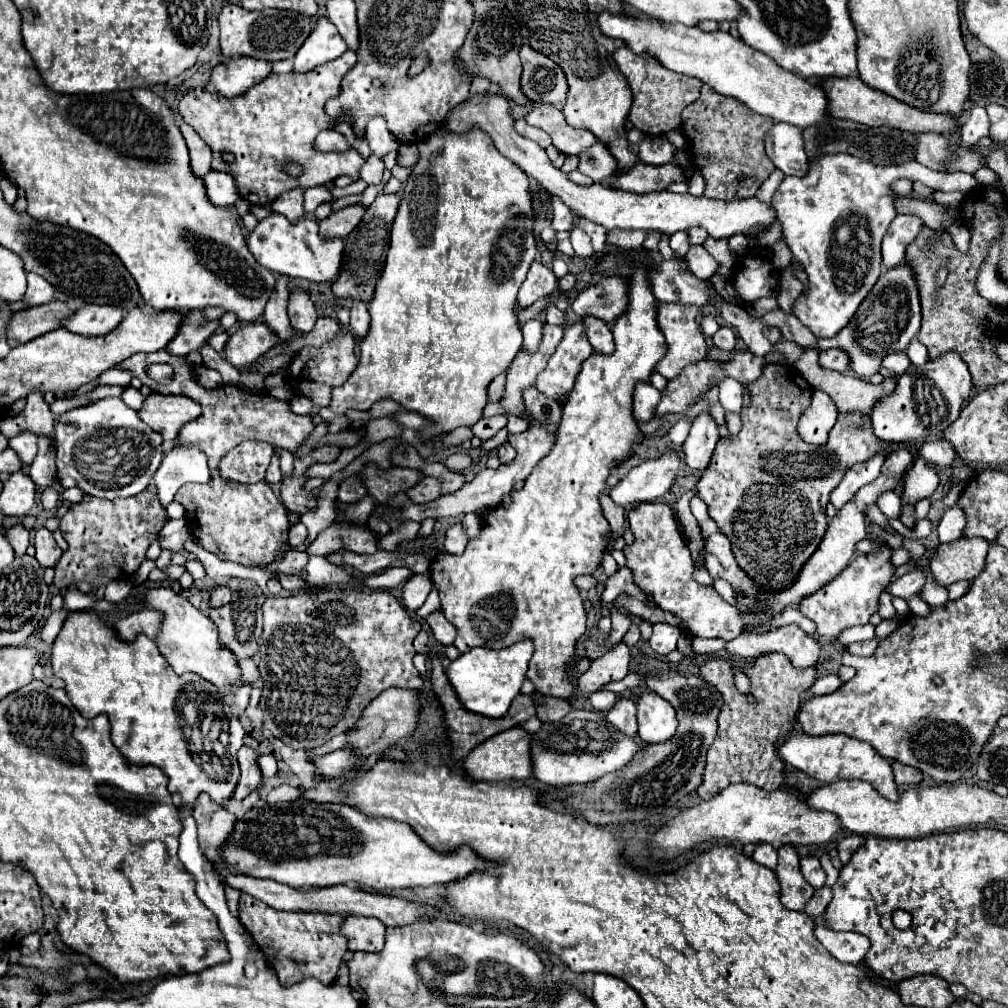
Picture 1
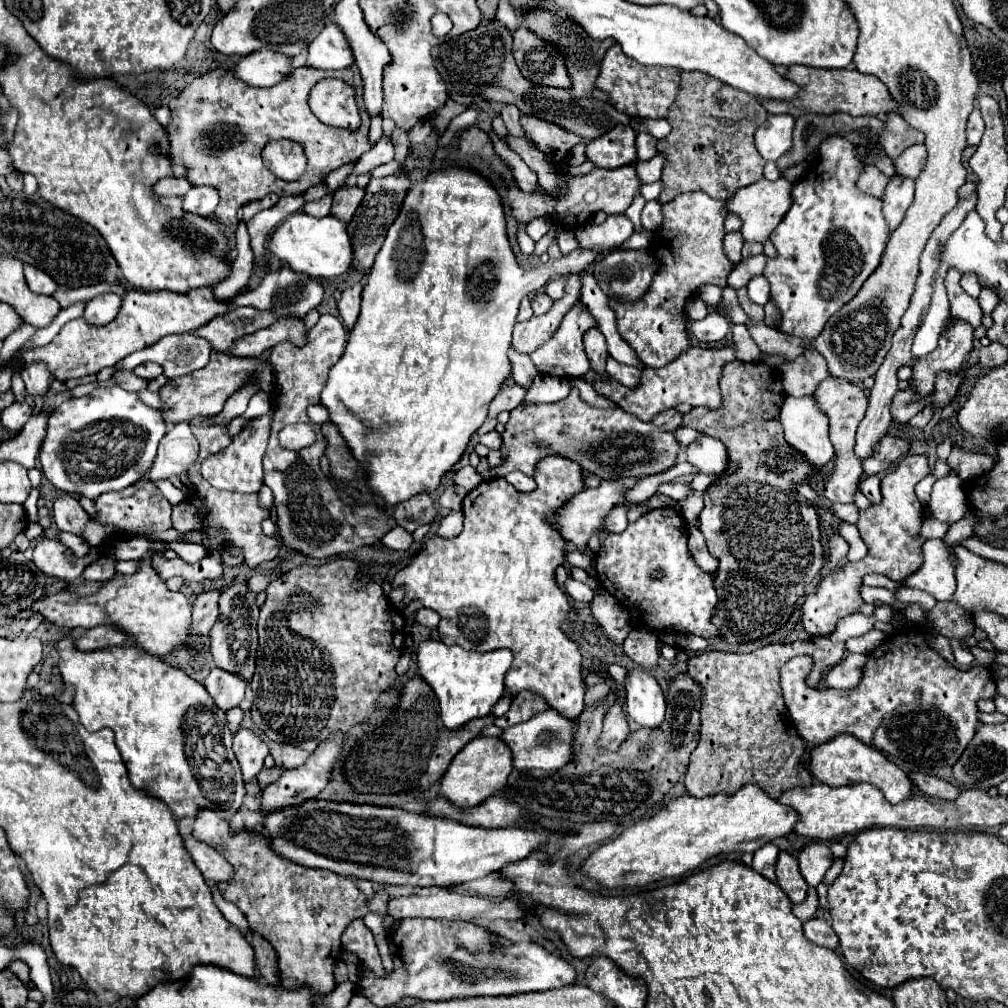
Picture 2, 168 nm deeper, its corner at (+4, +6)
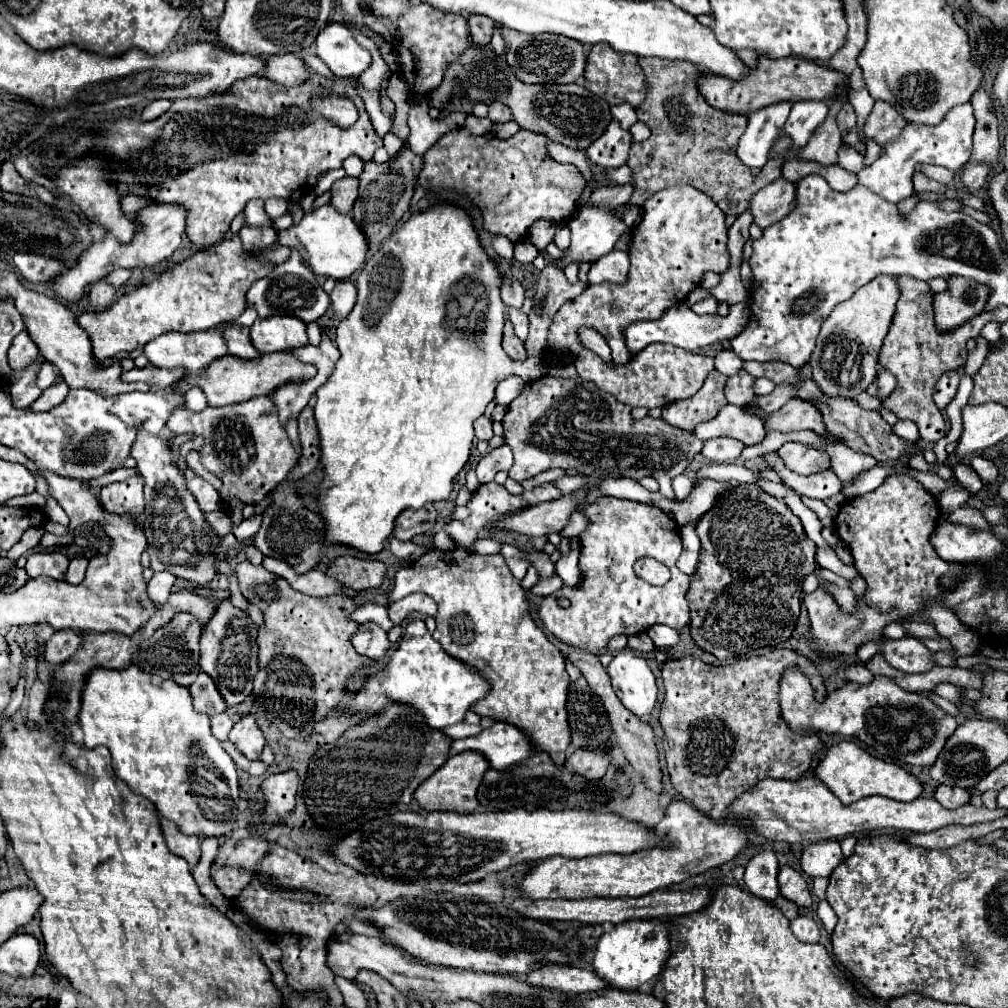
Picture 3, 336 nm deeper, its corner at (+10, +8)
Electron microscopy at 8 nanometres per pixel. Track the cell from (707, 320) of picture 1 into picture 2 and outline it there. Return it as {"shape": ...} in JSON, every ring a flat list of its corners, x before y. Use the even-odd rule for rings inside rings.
{"shape":[[694,295,686,303,686,315,690,319,702,319,708,315,708,305,702,299,698,299,698,295]]}

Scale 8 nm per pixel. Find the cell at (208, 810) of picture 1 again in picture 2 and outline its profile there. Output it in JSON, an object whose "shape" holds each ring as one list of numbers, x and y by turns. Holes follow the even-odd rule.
{"shape":[[202,809,198,813,198,819,194,823,194,837,214,847,234,867,234,879,226,883,216,883,216,887,224,899,234,903,244,913,250,929,260,933,264,939,268,939,270,945,276,949,282,987,286,989,310,987,314,995,328,995,330,991,334,991,336,987,334,965,340,959,340,935,344,933,344,929,354,919,362,919,368,913,378,913,382,917,388,915,386,911,388,891,384,887,376,891,374,899,368,899,348,877,334,875,332,871,310,871,310,867,298,867,296,863,286,863,286,859,278,859,278,855,270,851,270,843,266,843,266,835,254,835,248,831,230,835,228,821,224,821,214,811]]}

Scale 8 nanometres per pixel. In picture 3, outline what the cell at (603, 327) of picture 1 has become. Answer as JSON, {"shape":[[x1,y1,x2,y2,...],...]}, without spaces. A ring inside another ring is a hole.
{"shape":[[656,343,656,345,648,345,646,349,642,349,636,357,632,357,628,365,608,367,590,349,582,349,574,365,576,365,578,377,582,377,584,381,596,383,598,389,614,395,620,403,630,405,630,407,654,409,654,407,668,405,668,401,694,397,700,391,708,373,714,369,714,359,692,353,692,351,684,351,674,345]]}

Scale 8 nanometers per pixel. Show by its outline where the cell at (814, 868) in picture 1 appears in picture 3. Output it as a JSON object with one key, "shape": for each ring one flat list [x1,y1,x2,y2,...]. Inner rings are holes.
{"shape":[[838,841,812,843,802,851,802,869,810,877,830,877,830,873,842,863,844,855]]}

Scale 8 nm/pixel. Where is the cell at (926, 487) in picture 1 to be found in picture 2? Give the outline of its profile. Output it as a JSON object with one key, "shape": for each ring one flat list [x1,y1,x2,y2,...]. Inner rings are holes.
{"shape":[[924,455,904,457,882,477,882,501,860,511,856,527,868,547,868,555,862,559,862,567,868,567,868,573,882,573,890,579,898,577,898,583,904,583,904,579,922,565,922,545,926,539,920,537,920,527,924,505,918,501,914,489,928,473,932,473,932,469]]}

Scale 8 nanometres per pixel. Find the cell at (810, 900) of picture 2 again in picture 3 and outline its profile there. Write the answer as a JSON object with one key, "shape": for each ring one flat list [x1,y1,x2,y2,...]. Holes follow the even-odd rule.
{"shape":[[778,895,776,899,774,899,774,903,782,909,782,913,784,913,784,917,788,917,788,919,794,919,794,917,798,917,800,915,800,909,798,909,798,905,796,903,788,903,788,899,784,899,782,895]]}

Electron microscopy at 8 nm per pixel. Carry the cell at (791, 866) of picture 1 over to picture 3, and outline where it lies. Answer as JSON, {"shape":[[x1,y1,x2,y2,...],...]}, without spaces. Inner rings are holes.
{"shape":[[788,865,780,867,780,871,778,871,778,885,780,885,780,893,788,901,794,901,798,907,810,907,812,905,814,899,812,899,812,893,808,889,808,883,792,867,788,867]]}

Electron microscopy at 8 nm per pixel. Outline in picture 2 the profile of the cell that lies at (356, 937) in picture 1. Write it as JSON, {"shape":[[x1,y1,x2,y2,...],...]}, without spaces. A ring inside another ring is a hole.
{"shape":[[362,919,352,921,344,935,342,935,342,947,354,955,358,955,360,963,370,969,374,975,382,977,384,975,384,967,382,967,382,959,378,955,378,947,374,943,374,937,370,933,370,929,364,925]]}

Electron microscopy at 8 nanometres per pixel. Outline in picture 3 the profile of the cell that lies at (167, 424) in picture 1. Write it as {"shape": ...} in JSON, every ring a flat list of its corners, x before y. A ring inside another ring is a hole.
{"shape":[[272,353,272,355,262,355,256,359,242,359,242,357,232,357,224,355,220,359,214,359,210,365,206,365,200,373,190,373,184,375,180,381,172,385,172,391,178,395,184,395,192,387,200,387,206,395,206,401,210,407,224,407,240,401,248,401,252,397,268,395,276,385,282,385,284,381,304,381,316,375,316,367,298,361,290,353]]}

